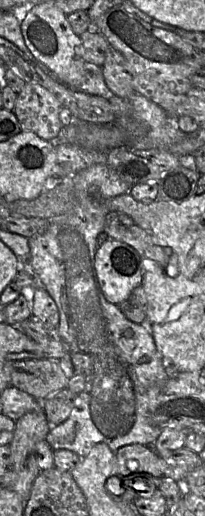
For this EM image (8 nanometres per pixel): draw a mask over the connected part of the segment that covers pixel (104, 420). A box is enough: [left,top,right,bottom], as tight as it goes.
[28,164,168,458]

